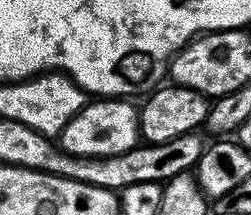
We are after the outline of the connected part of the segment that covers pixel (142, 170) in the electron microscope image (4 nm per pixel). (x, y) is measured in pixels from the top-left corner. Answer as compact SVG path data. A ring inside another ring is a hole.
M199 130L187 131L169 144L170 153L164 155L161 148L154 145L138 145L126 154L112 156L107 160L81 160L79 156L66 155L57 151L52 157L51 174L66 176L89 186L108 187L114 191L128 187L130 184L147 182L165 182L174 176L191 170L200 160L200 154L206 148L205 136Z

